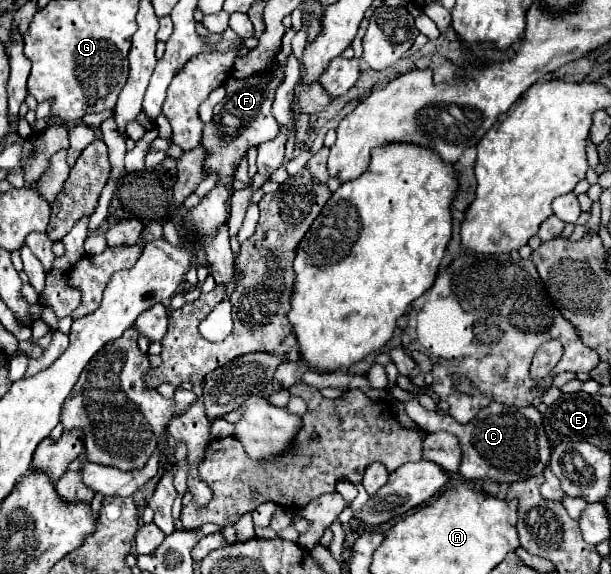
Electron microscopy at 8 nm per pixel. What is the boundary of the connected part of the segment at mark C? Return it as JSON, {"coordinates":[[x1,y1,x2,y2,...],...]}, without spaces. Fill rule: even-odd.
{"coordinates":[[410,400,404,404,406,414,418,424,418,428,424,433,432,433,439,430,450,432,458,436,462,446,462,464,460,474,468,480,494,480,494,482,520,482,524,478,538,476,546,470,552,446,548,442,542,414,536,408,514,408,514,406,500,406,498,402,492,402,484,410,478,412,478,416,468,424,458,424,448,414,438,414,422,408,418,400]]}

